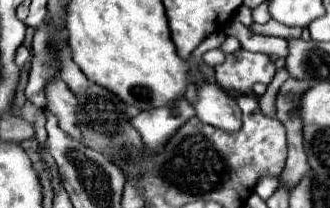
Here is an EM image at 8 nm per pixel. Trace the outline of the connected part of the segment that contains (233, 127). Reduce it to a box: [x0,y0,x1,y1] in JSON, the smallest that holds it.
[195,83,243,133]

